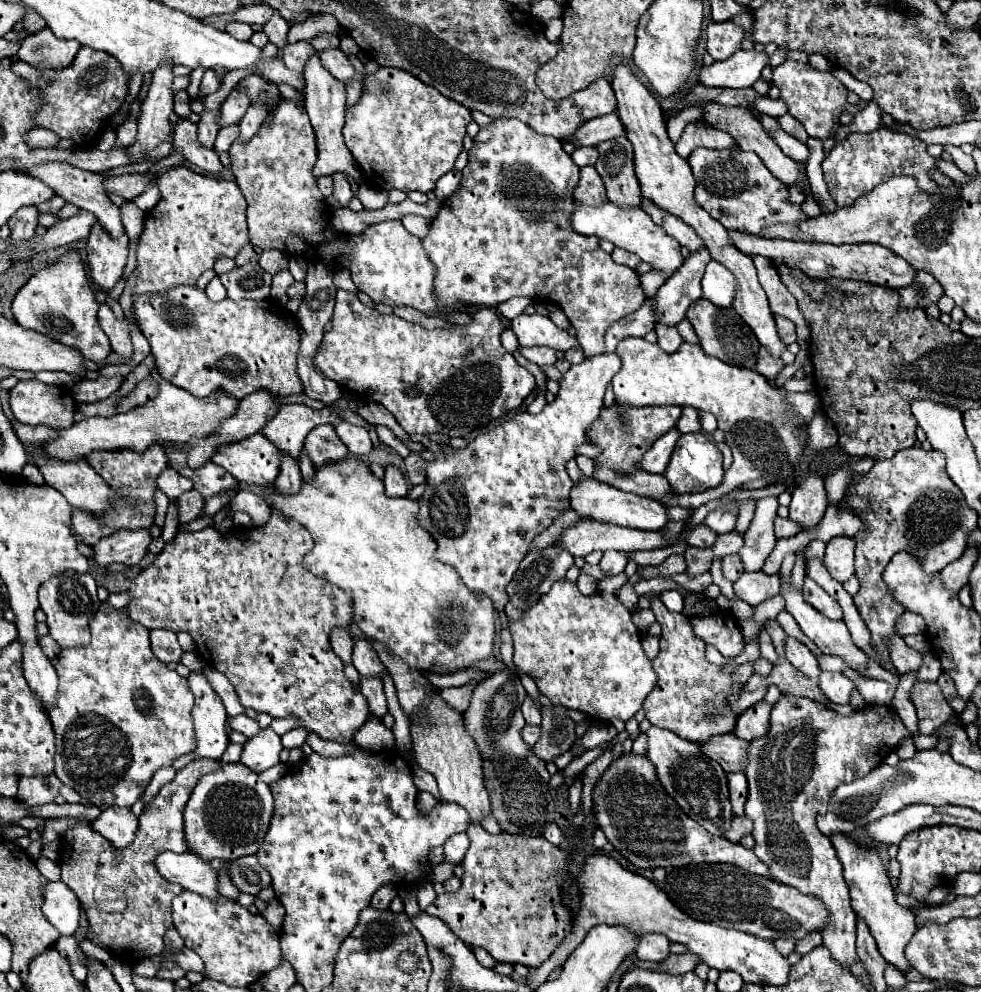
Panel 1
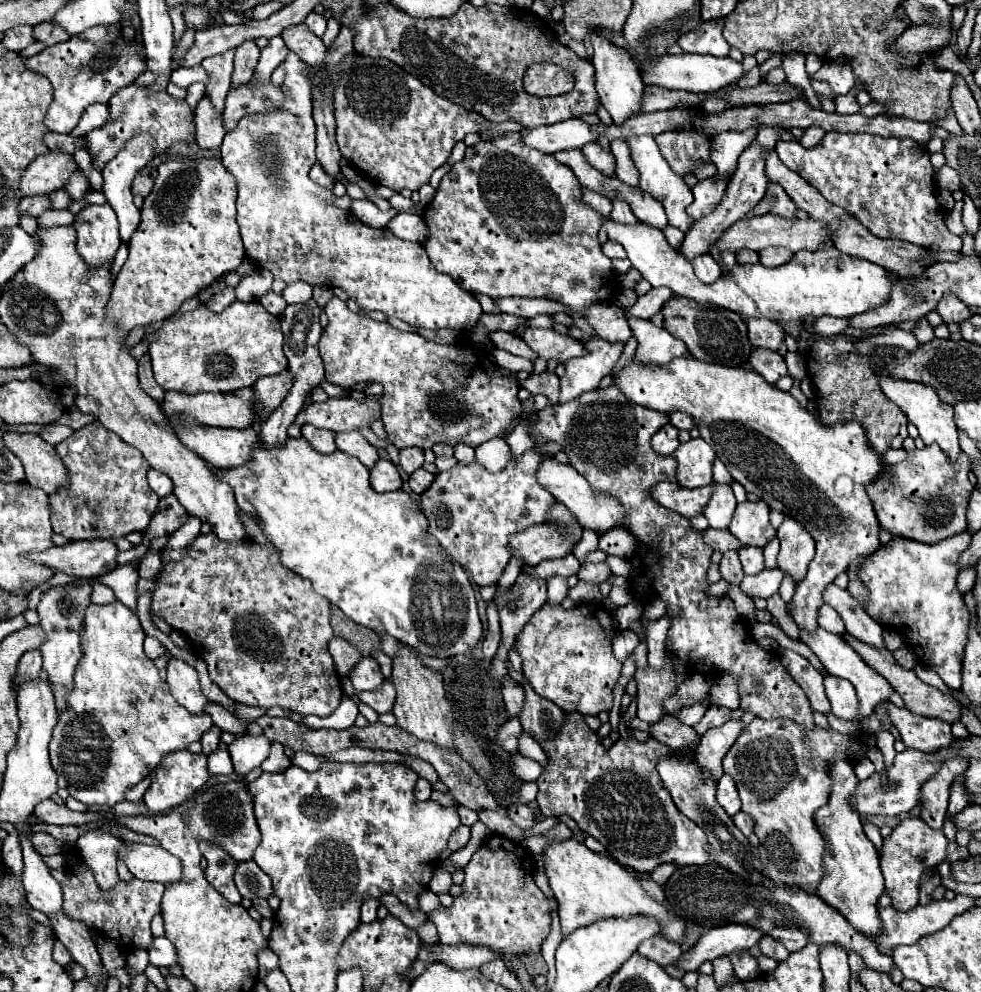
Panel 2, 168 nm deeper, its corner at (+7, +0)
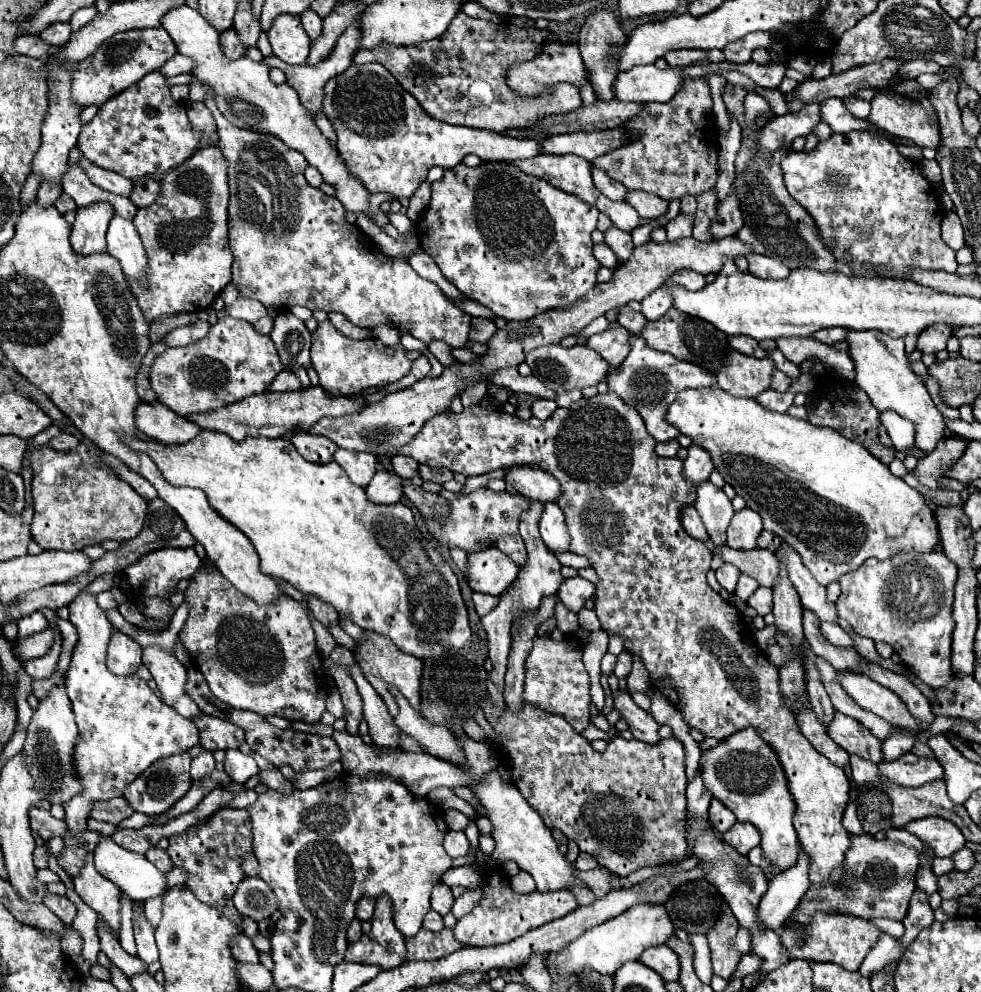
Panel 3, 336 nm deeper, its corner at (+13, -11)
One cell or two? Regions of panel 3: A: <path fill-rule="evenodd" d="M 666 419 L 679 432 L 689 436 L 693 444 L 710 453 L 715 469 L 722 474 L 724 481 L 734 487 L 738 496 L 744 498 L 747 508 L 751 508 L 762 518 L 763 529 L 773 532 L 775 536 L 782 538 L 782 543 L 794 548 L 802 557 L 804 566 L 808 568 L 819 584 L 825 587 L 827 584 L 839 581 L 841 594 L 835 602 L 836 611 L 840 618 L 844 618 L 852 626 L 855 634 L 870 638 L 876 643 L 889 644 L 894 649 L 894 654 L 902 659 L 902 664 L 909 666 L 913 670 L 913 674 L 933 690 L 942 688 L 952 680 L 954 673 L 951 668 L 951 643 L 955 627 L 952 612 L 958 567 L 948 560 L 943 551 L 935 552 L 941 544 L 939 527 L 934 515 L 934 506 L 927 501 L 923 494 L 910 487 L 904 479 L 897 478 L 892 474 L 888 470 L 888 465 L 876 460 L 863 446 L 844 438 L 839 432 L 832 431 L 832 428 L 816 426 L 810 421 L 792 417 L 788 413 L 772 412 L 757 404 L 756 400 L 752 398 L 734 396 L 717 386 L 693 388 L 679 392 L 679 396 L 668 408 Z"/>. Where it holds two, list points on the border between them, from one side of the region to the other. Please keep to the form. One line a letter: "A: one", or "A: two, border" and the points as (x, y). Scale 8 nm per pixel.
A: two, border (934, 551), (901, 552), (883, 559), (868, 557), (839, 580)

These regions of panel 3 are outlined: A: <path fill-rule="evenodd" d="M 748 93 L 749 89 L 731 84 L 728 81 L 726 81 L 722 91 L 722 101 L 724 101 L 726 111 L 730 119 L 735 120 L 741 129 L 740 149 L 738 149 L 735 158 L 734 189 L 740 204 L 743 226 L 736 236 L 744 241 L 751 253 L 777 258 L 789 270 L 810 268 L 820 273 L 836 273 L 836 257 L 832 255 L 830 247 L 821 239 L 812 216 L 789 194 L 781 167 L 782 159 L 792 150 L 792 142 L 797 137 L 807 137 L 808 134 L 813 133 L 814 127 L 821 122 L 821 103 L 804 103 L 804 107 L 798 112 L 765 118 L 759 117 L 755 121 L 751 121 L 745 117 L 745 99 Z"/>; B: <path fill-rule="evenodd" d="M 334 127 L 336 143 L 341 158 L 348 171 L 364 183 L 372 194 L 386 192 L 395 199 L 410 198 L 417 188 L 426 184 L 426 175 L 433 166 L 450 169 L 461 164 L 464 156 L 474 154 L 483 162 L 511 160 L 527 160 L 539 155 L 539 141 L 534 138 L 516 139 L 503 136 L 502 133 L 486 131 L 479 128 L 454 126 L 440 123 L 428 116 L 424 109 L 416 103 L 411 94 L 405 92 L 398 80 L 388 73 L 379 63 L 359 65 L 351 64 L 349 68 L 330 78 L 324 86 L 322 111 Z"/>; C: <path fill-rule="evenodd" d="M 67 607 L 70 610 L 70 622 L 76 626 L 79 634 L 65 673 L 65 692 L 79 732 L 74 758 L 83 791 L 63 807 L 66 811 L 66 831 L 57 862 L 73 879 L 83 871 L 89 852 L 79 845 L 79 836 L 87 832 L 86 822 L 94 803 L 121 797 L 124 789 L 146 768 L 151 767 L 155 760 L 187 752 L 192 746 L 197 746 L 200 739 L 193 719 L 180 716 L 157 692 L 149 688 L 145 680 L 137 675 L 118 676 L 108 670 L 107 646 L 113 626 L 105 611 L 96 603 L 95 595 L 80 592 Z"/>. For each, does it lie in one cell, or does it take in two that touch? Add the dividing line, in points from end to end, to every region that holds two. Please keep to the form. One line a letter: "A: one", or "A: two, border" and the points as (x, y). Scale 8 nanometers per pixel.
A: two, border (773, 116), (759, 133), (756, 152), (760, 155), (768, 156), (781, 145), (790, 146)
B: one
C: one

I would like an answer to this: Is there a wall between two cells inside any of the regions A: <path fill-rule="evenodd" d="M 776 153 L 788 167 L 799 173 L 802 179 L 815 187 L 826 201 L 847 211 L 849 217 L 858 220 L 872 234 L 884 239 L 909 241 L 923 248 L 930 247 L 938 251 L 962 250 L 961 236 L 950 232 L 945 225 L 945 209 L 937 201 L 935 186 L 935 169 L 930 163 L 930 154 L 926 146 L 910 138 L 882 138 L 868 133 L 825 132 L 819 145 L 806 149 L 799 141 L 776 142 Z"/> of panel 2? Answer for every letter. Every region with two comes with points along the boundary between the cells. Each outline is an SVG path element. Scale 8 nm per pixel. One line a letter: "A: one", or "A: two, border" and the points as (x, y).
A: one

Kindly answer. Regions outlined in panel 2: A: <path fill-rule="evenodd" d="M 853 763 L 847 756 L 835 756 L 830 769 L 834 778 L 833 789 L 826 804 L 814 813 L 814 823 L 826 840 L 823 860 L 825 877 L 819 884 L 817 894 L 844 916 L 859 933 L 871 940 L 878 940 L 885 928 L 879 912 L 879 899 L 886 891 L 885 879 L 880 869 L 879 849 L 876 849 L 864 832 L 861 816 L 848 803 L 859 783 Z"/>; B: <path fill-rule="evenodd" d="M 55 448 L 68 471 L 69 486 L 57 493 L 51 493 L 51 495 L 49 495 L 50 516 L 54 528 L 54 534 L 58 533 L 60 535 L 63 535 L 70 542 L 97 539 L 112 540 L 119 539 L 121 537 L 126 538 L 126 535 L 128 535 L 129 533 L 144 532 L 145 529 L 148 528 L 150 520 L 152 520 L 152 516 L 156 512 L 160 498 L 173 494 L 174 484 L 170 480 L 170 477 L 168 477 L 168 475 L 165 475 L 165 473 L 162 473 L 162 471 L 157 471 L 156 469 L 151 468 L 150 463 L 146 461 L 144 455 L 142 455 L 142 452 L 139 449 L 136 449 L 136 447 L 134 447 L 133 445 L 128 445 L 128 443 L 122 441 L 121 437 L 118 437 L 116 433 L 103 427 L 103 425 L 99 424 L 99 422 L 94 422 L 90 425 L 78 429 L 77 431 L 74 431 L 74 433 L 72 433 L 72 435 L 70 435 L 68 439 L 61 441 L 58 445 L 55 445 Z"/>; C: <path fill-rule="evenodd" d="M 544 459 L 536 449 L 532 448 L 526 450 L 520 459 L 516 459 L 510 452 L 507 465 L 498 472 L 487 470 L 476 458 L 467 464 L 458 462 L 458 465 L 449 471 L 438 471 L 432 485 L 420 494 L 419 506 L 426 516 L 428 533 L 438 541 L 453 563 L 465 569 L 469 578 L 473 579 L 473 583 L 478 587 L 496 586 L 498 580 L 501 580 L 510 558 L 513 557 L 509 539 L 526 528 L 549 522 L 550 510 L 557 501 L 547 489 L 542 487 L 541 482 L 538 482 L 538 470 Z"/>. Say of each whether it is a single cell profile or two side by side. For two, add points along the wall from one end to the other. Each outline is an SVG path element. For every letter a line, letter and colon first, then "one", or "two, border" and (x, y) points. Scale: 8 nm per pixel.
A: one
B: two, border (150, 467), (146, 474), (147, 484), (161, 497)
C: one

